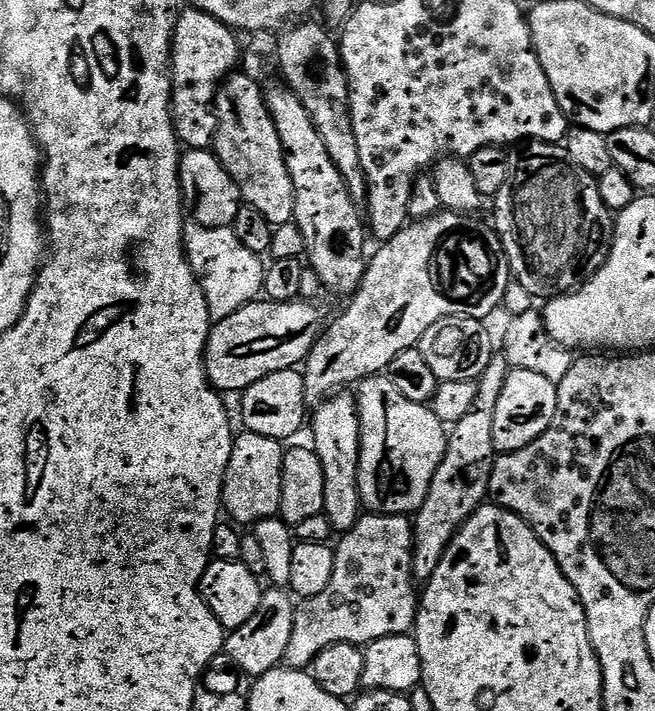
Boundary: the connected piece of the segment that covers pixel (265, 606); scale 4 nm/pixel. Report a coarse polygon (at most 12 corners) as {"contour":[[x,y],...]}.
{"contour":[[261,591],[254,618],[231,629],[227,659],[249,678],[284,664],[297,605]]}

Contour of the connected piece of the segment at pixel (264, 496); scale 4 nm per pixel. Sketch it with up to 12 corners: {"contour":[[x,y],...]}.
{"contour":[[241,431],[222,508],[237,525],[279,513],[285,445]]}

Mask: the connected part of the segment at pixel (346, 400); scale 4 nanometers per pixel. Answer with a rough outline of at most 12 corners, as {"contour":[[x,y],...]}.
{"contour":[[333,394],[310,416],[323,515],[337,533],[362,515],[360,405]]}

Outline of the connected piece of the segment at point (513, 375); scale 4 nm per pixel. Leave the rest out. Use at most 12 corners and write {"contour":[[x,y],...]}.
{"contour":[[512,368],[494,406],[497,453],[552,424],[557,385]]}

